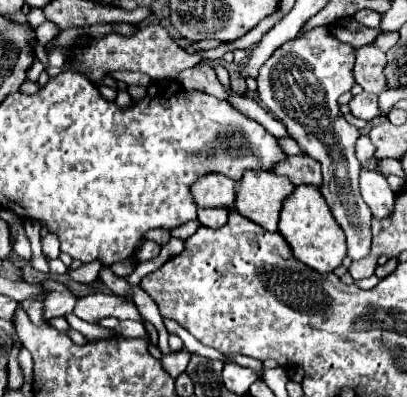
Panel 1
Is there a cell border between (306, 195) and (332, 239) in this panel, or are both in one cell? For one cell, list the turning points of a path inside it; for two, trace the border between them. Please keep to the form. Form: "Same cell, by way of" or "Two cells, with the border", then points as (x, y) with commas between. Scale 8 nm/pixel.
Same cell, by way of (332, 235)

